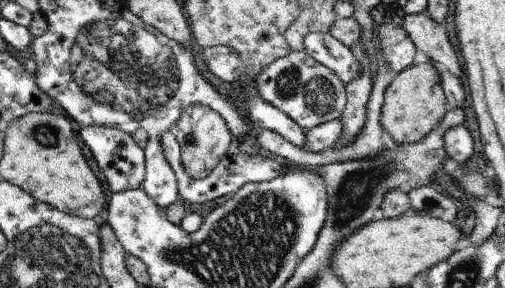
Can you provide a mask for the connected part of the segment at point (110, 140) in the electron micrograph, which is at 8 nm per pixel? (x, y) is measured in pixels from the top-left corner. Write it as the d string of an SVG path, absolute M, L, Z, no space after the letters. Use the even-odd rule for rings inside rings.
M89 126L79 128L84 144L90 148L98 166L104 172L110 190L116 194L128 189L140 189L146 176L144 150L132 139L132 135L114 127Z

